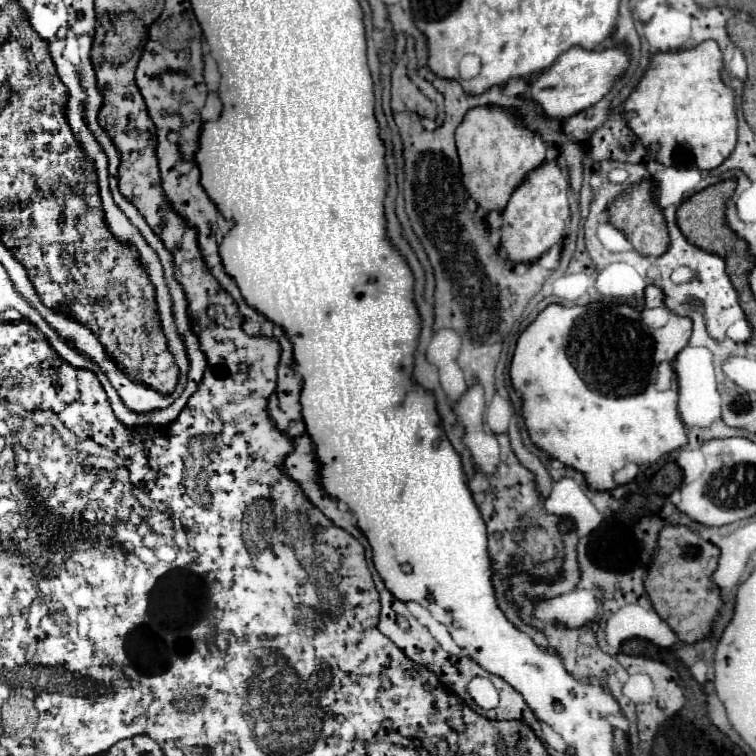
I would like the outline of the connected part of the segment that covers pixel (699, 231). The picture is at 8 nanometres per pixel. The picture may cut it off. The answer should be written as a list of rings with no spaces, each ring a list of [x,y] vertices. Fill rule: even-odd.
[[[721,180],[713,186],[703,188],[701,192],[695,192],[691,198],[687,198],[679,210],[677,210],[677,224],[681,232],[687,236],[687,240],[701,250],[707,250],[711,254],[719,254],[721,258],[743,258],[743,238],[739,238],[729,226],[725,218],[725,206],[727,200],[733,196],[737,188],[737,180]]]

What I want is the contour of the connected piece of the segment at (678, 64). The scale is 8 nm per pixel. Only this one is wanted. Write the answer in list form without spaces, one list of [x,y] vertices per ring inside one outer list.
[[[713,40],[693,50],[657,52],[651,58],[649,70],[623,104],[623,116],[653,160],[665,166],[711,170],[735,150],[735,90],[723,82],[721,70],[723,54]]]

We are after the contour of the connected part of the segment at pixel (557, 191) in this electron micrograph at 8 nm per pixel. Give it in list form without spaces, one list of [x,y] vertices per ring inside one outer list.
[[[543,162],[531,170],[525,180],[511,194],[503,210],[501,226],[501,244],[507,250],[509,260],[529,262],[543,256],[551,246],[555,246],[569,222],[569,178],[557,166],[557,162]]]

